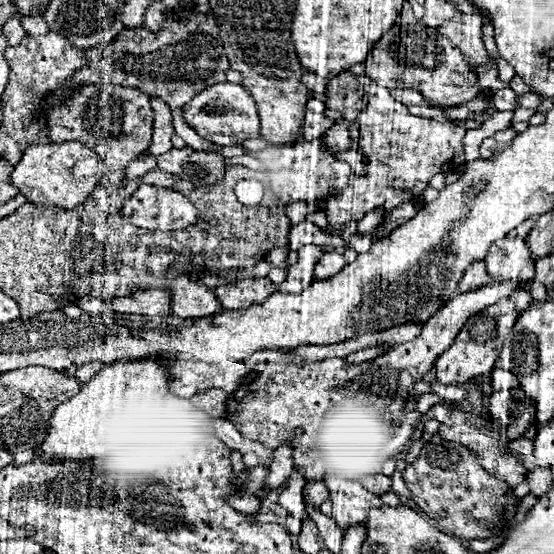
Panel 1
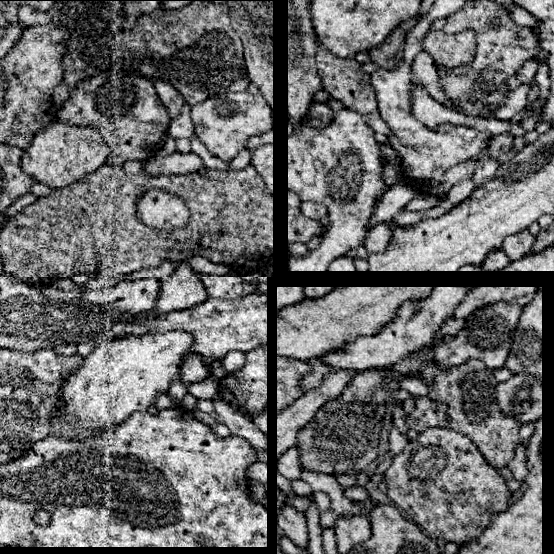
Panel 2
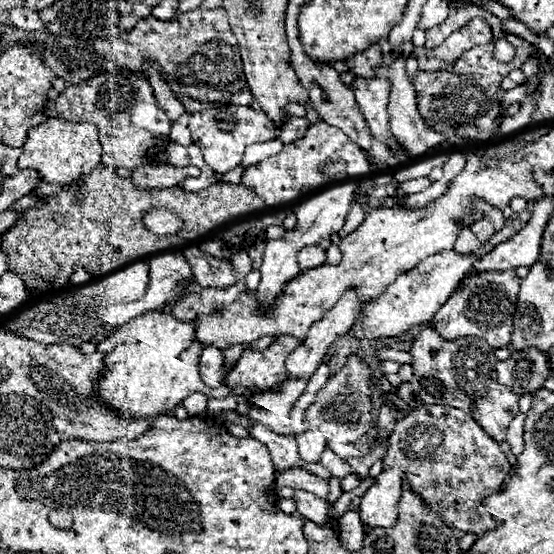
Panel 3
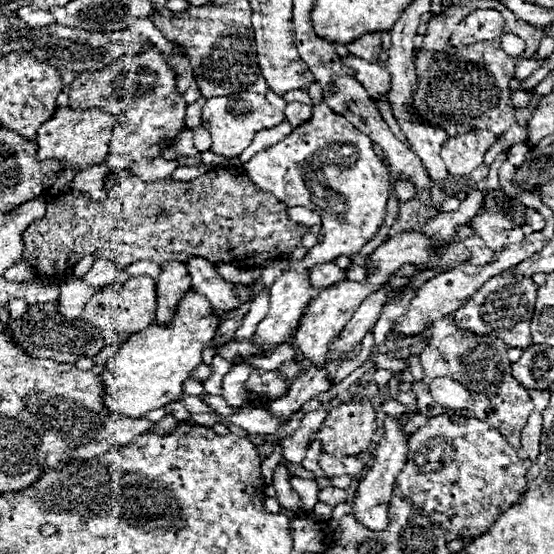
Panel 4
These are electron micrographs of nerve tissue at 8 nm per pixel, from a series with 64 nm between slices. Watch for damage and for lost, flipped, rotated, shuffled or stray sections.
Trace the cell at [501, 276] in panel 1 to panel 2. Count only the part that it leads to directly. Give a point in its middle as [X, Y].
[521, 246]

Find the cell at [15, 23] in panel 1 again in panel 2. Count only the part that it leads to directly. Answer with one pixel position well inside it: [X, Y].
[2, 39]

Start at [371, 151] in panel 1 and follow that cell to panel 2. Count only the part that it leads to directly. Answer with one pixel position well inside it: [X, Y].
[422, 150]

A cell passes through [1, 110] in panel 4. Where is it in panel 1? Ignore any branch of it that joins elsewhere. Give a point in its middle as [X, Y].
[45, 64]

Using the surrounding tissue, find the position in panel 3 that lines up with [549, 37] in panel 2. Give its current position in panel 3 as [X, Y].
[531, 47]

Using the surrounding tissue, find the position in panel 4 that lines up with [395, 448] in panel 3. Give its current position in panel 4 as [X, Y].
[409, 462]

